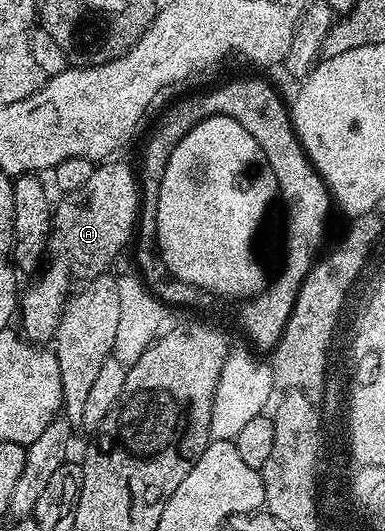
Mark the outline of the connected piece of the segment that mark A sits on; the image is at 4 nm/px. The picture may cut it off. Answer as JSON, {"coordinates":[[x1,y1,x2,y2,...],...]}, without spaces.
{"coordinates":[[115,162,100,163,81,190,66,193,63,201,54,205,49,259,41,272,43,280,29,285,17,304,18,315,23,315,22,335,32,342,54,341,63,308,73,292,71,275,80,276,83,282,104,275,119,251,132,243,141,207,141,184,136,169,134,172,127,164,111,163]]}

